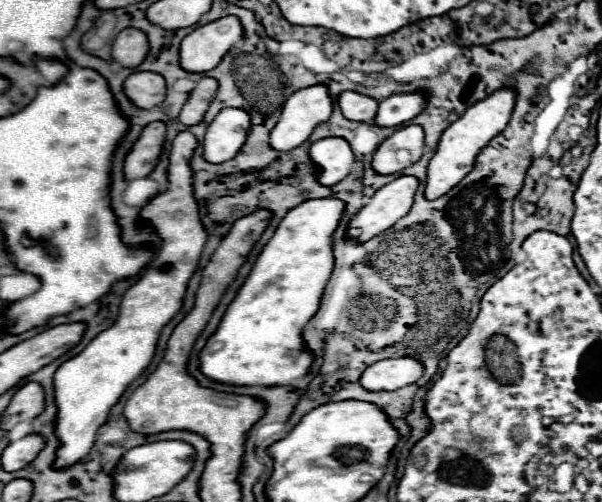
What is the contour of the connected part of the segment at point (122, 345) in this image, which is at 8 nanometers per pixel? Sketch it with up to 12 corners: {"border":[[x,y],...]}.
{"border":[[197,140],[139,212],[161,238],[117,320],[53,376],[55,470],[89,454],[179,312],[207,240]]}

